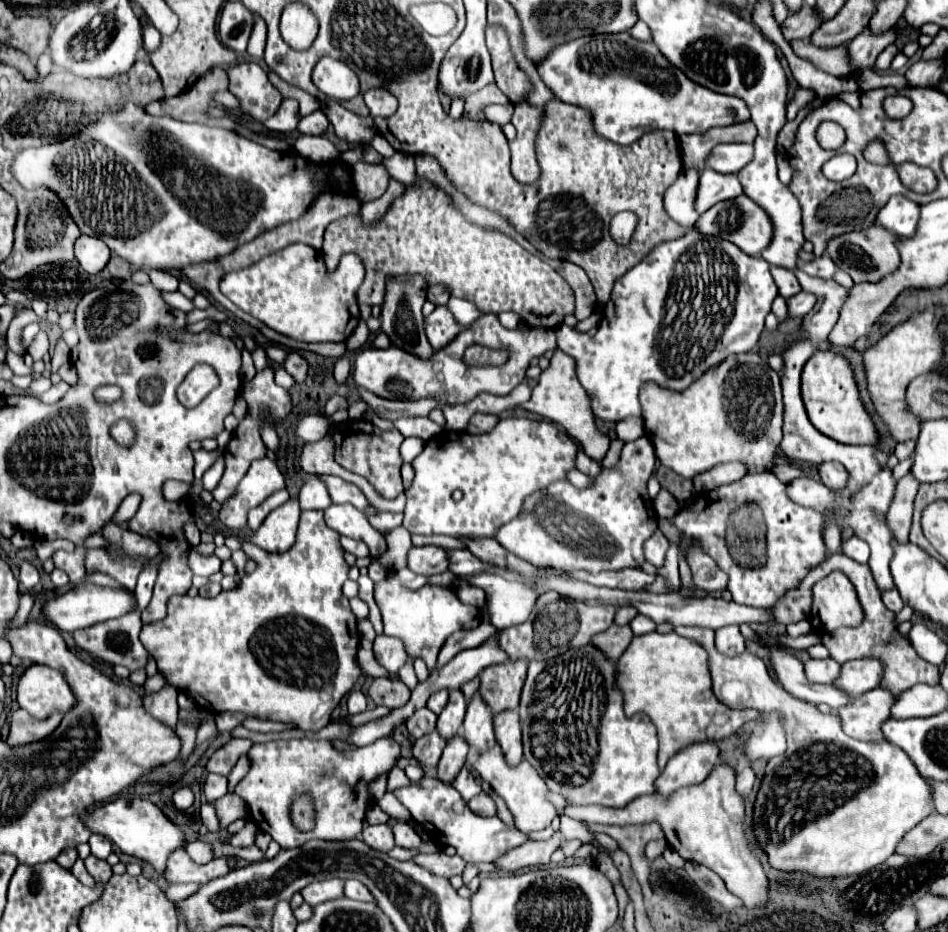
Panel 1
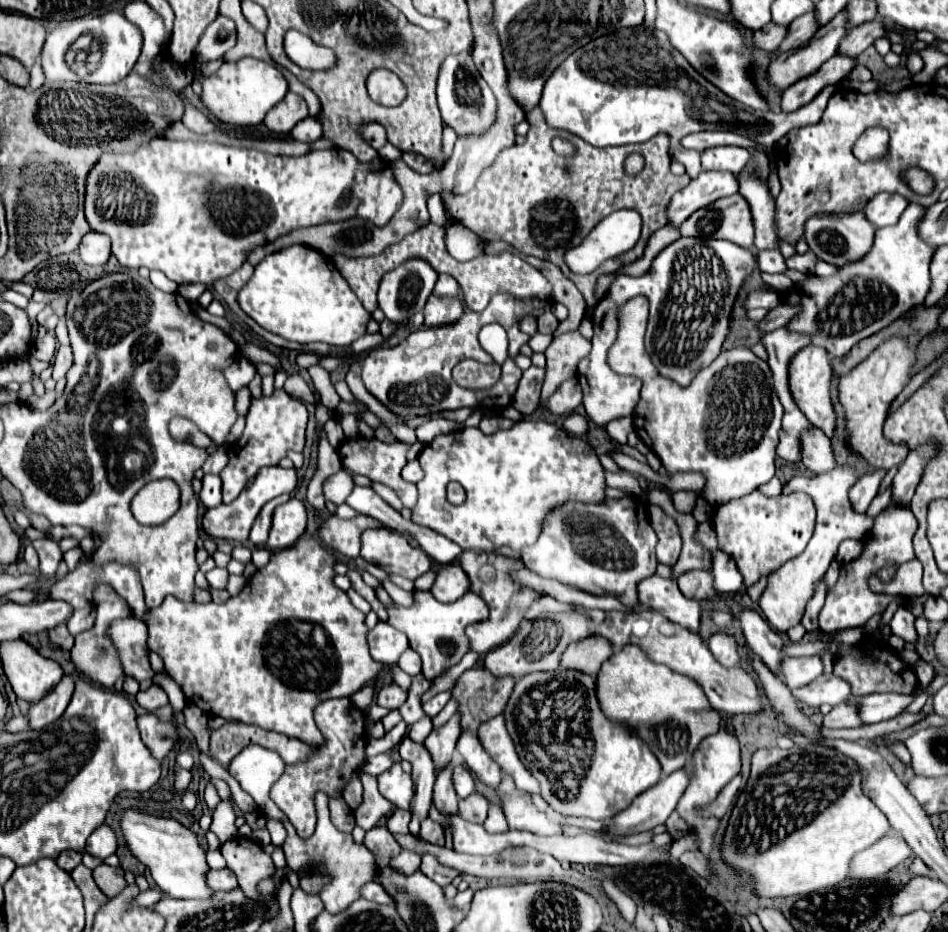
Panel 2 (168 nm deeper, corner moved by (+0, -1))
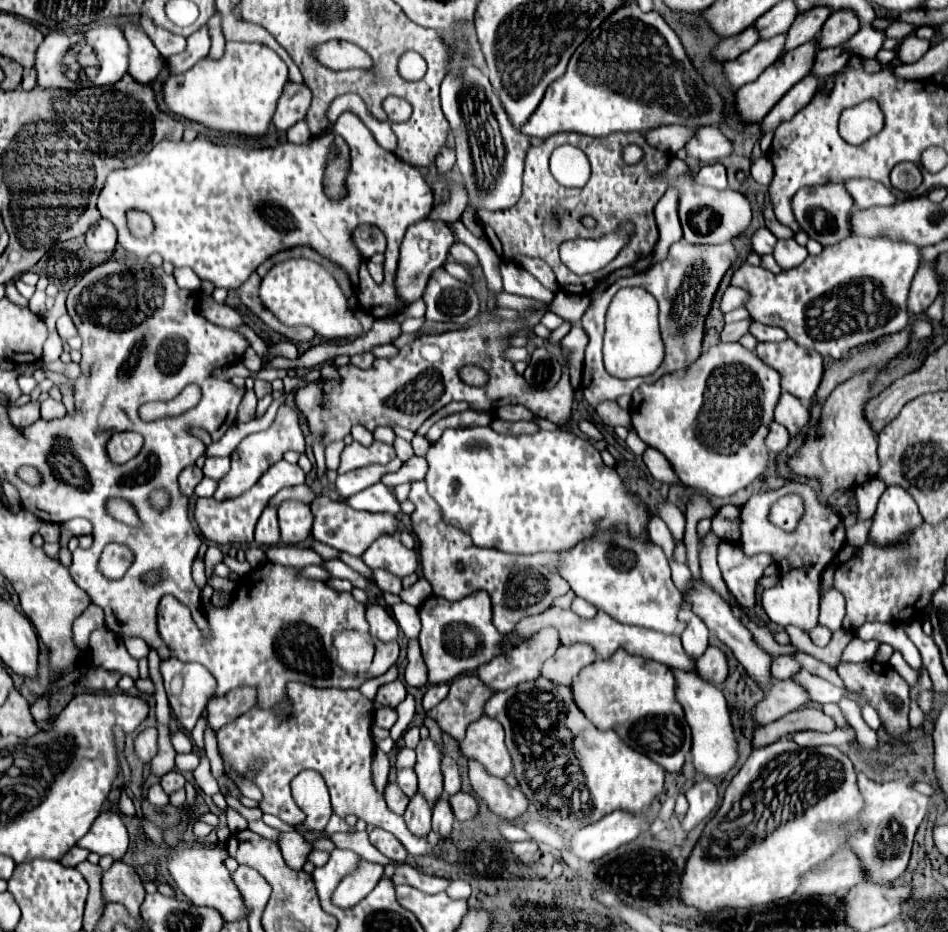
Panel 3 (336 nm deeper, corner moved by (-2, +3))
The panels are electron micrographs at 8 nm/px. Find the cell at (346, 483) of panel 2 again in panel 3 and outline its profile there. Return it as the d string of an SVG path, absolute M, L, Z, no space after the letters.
M395 458L395 460L393 460L391 464L387 464L387 466L371 464L371 466L359 468L359 470L345 472L345 474L337 476L337 482L335 482L335 484L337 484L337 490L339 490L339 494L341 494L343 498L349 498L349 496L353 496L353 494L357 494L357 492L361 492L361 490L377 484L383 474L395 472L402 464L401 460Z

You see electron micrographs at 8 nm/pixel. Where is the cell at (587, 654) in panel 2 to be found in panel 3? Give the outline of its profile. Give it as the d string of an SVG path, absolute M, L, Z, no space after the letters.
M573 644L561 646L541 668L541 676L551 680L553 684L571 684L573 678L585 668L587 664L595 662L595 652L587 648L587 644Z

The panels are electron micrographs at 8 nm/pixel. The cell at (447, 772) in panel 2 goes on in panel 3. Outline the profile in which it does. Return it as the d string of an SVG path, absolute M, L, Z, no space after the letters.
M443 796L435 806L433 806L433 830L441 836L441 840L445 840L451 834L453 828L453 816L451 816L451 808L445 800L447 796Z

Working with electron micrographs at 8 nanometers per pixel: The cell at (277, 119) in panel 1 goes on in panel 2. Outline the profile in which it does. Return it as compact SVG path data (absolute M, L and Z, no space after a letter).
M287 92L285 98L273 108L267 112L265 116L265 126L273 132L279 132L279 134L287 134L293 130L293 126L307 118L307 104L301 96L293 94L293 92Z

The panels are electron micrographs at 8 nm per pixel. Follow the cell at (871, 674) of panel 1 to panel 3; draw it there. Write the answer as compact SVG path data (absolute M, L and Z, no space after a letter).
M791 680L775 682L769 688L769 692L765 694L765 698L755 706L753 724L765 726L769 722L775 722L775 720L783 718L785 714L809 704L809 700L811 698L807 698L807 692L803 692L803 688L799 684L795 684Z

